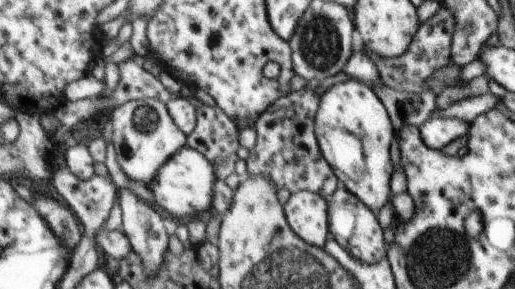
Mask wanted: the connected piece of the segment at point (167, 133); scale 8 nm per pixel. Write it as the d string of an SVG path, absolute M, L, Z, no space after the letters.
M145 98L125 102L113 110L113 146L117 153L117 162L127 177L135 182L149 184L159 174L159 168L183 146L186 146L187 135L183 134L167 112L167 106L161 100Z

